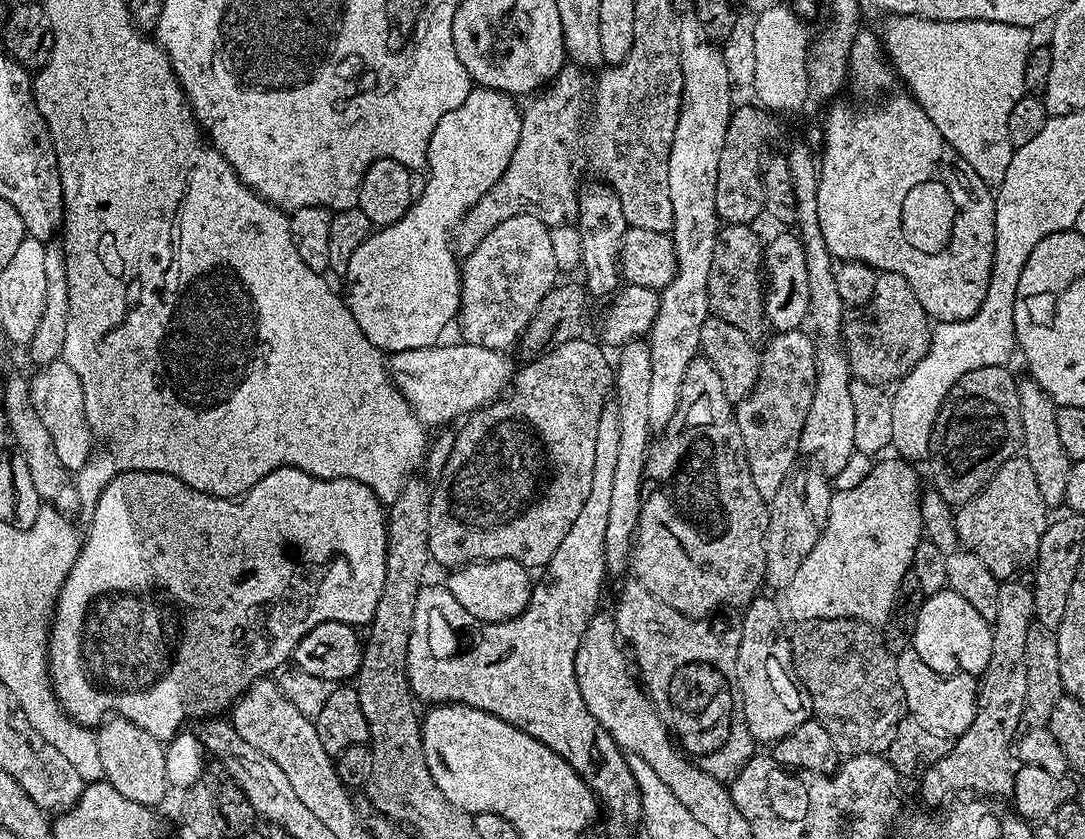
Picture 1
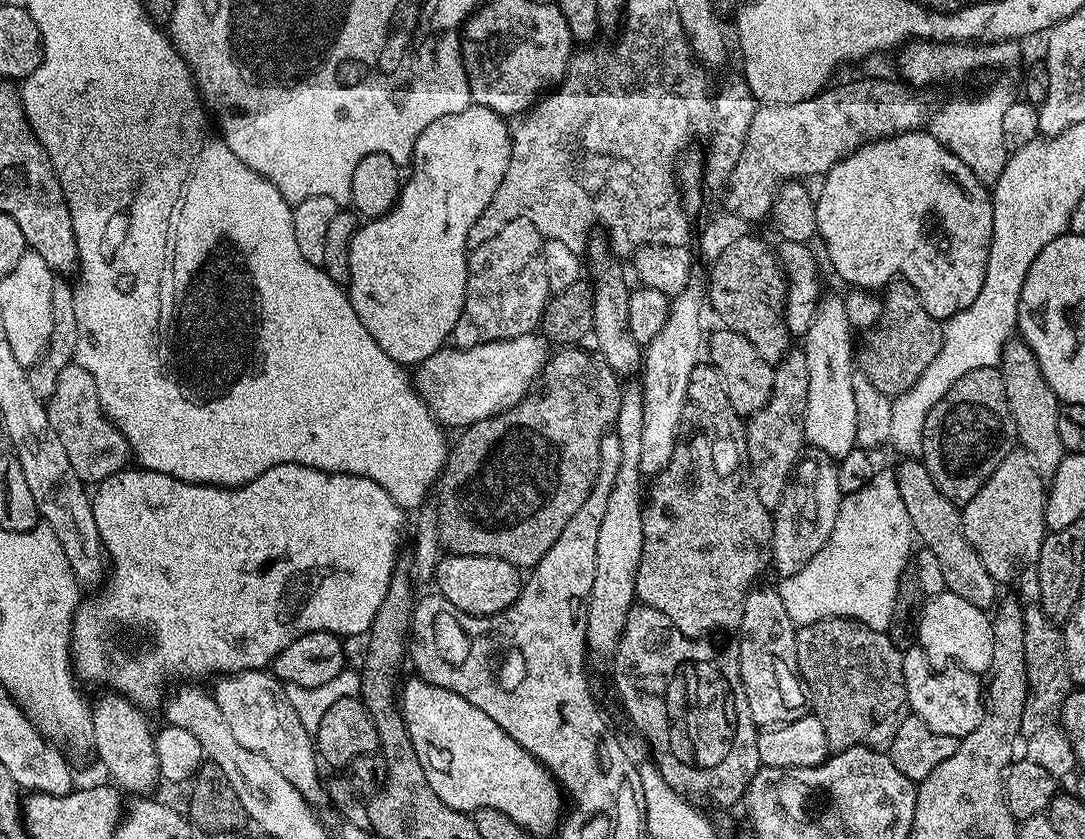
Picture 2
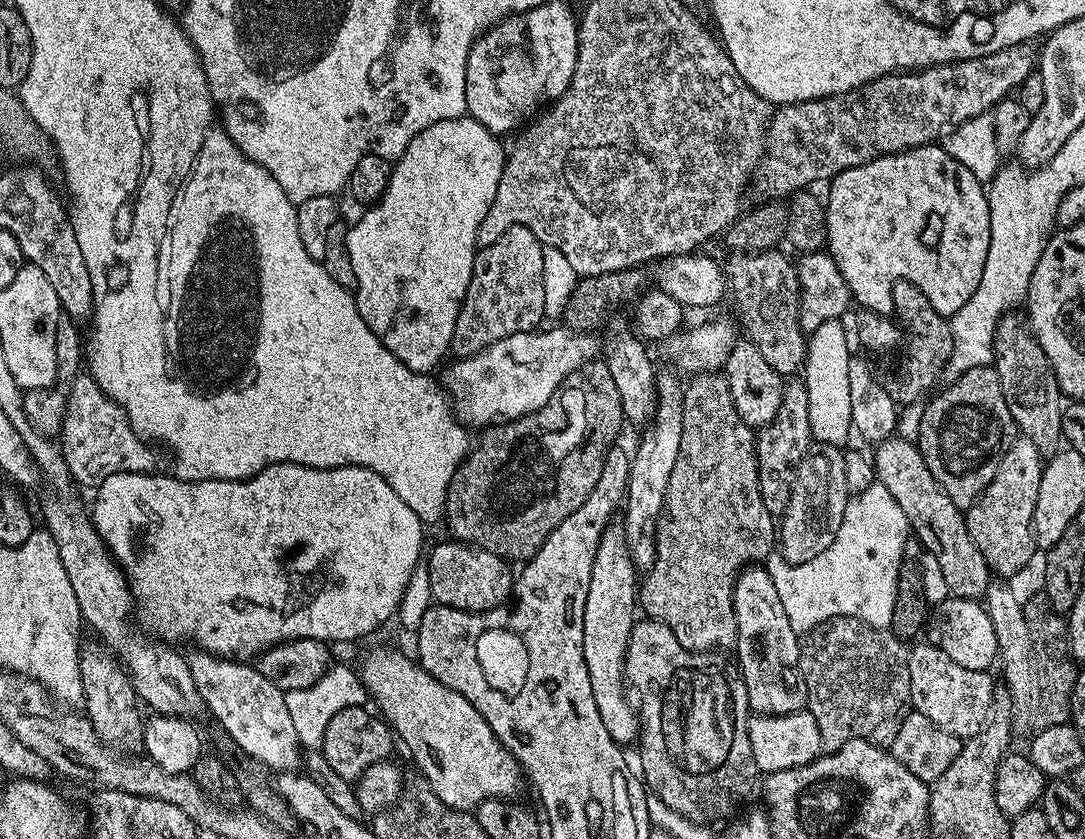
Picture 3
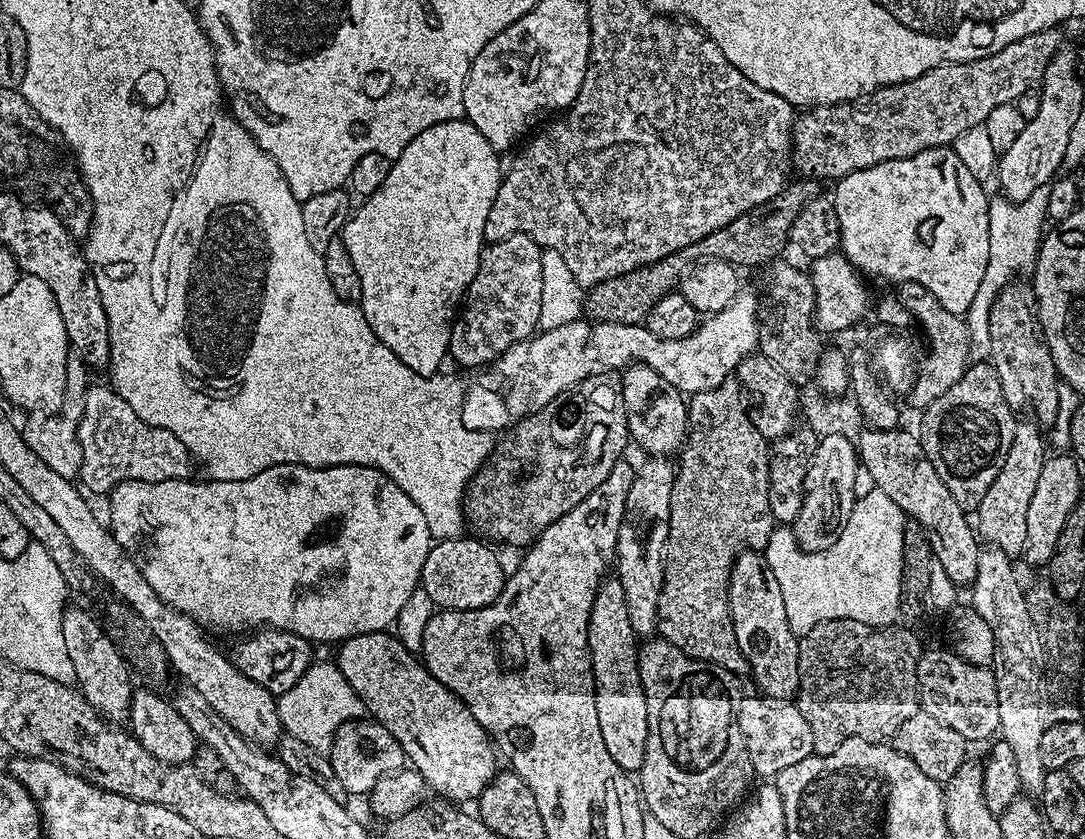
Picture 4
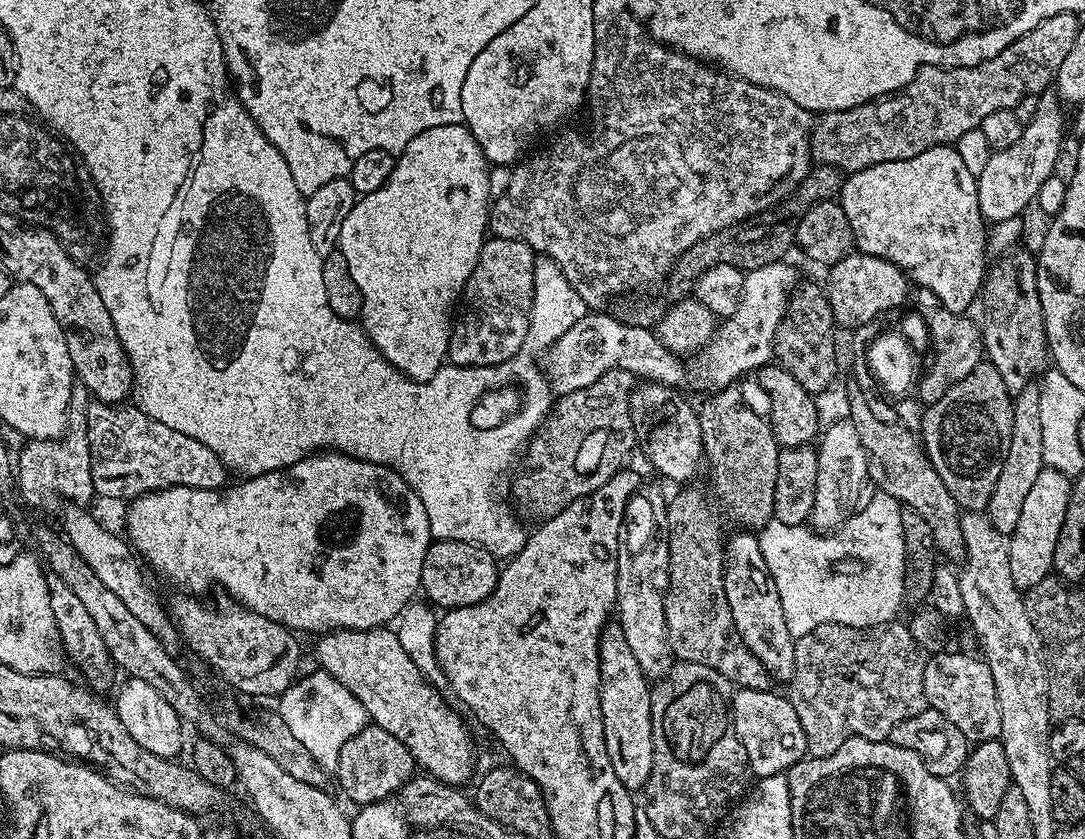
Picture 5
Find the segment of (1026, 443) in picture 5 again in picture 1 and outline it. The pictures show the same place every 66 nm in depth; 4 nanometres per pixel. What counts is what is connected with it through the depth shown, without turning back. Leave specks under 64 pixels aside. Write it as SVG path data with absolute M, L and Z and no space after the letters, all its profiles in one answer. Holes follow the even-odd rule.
M1020 454L1011 456L1008 461L996 471L994 478L990 478L990 482L987 486L985 486L973 500L959 505L959 507L955 509L954 515L956 517L956 533L958 534L961 545L963 545L967 551L973 552L978 558L982 558L982 562L986 562L986 570L990 570L990 574L994 574L997 580L1001 582L1013 579L1017 574L1020 574L1020 571L1022 571L1027 564L1029 567L1029 565L1035 561L1036 555L1038 554L1038 542L1042 542L1042 534L1048 529L1050 523L1050 509L1042 502L1042 493L1038 491L1038 482L1034 479L1034 470L1030 470L1030 462L1026 462L1023 455Z

